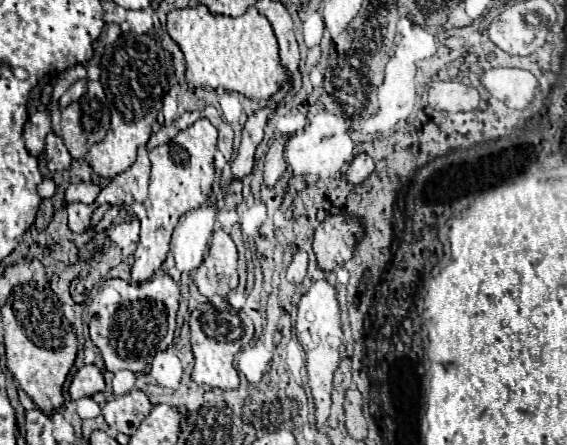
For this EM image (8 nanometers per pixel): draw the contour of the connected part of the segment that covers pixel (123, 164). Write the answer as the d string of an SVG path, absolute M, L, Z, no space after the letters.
M120 33L110 45L106 45L100 67L100 83L110 101L112 125L106 137L92 145L90 163L98 177L114 177L126 171L136 161L136 151L152 135L152 123L162 109L162 97L168 89L168 71L172 57L168 51L160 49L160 43L146 33Z

